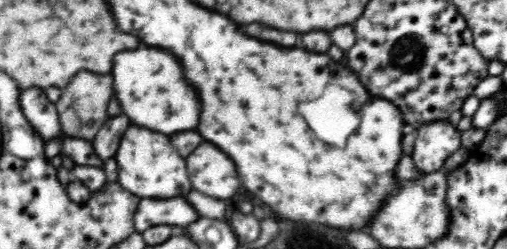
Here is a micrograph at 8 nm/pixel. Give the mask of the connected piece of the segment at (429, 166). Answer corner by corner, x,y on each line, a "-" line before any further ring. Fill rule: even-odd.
448,120
423,124
415,138
413,163
423,174
441,170
446,160
461,148
461,136
462,132

